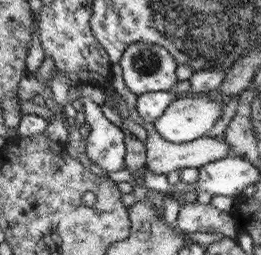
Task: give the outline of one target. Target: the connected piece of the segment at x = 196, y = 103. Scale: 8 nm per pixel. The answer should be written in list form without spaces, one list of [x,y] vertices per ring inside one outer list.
[[[196,93],[172,100],[164,113],[152,122],[152,127],[170,143],[192,141],[208,135],[221,116],[224,102],[210,93]]]

